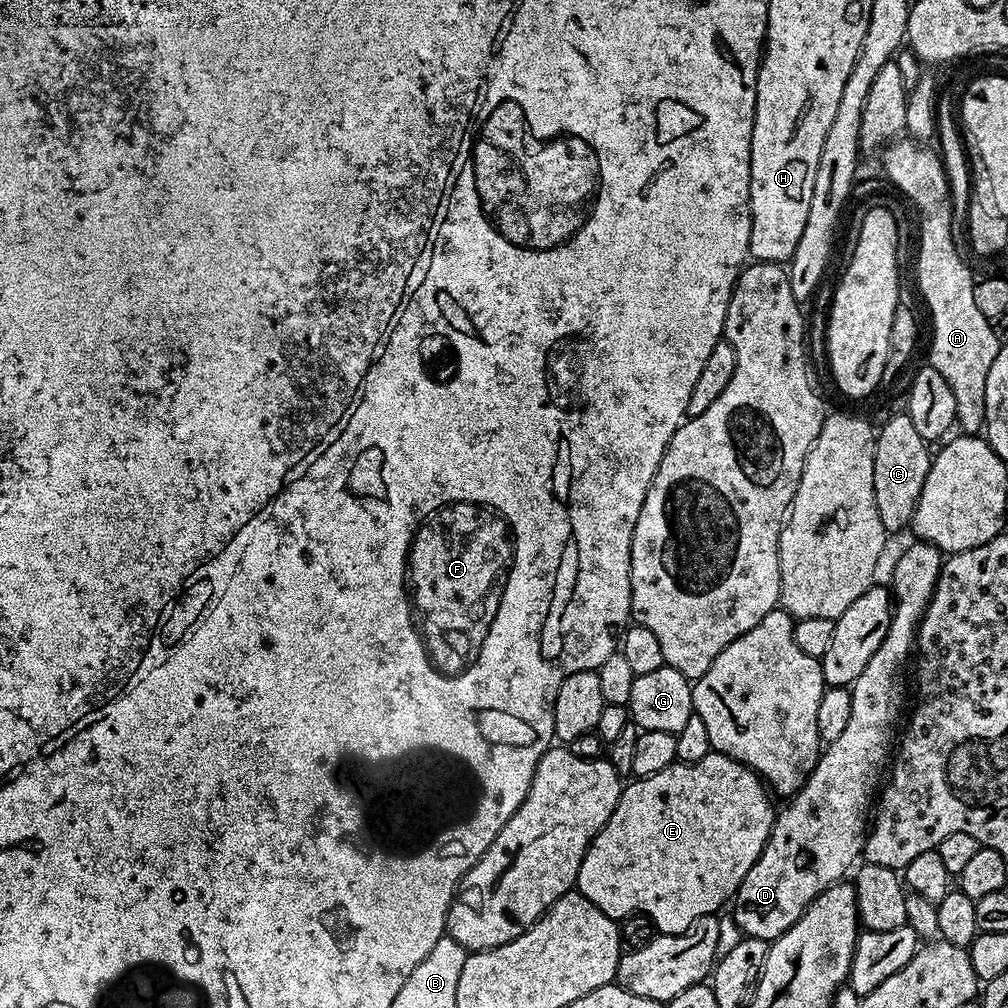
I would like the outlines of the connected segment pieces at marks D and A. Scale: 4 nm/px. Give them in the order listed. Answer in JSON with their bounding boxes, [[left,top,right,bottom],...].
[[730,542,942,942],[916,210,1002,434]]

